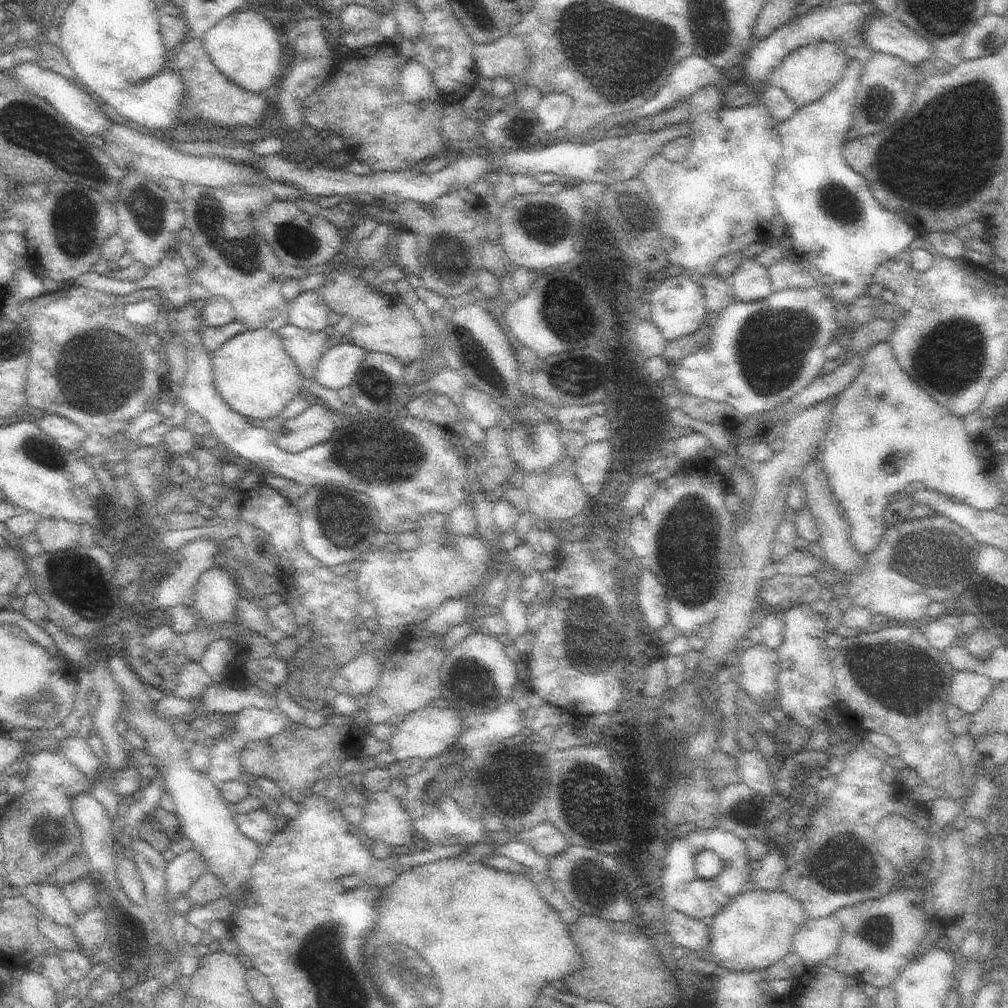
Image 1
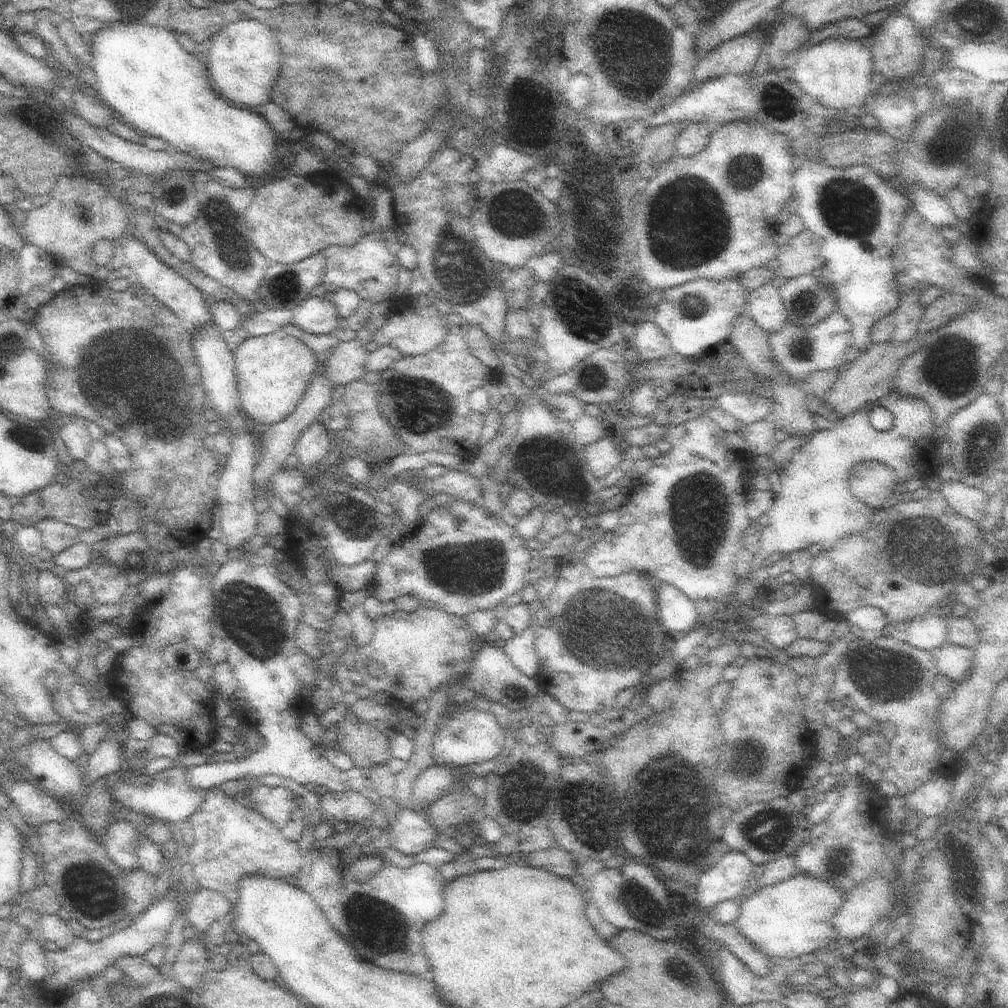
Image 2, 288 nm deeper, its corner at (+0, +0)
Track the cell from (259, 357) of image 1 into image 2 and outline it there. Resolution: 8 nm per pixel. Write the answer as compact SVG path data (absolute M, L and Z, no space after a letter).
M283 330L247 338L233 354L237 388L241 398L241 408L245 416L251 418L259 428L279 424L295 412L295 408L305 398L311 380L317 374L317 358L299 338L285 334Z

